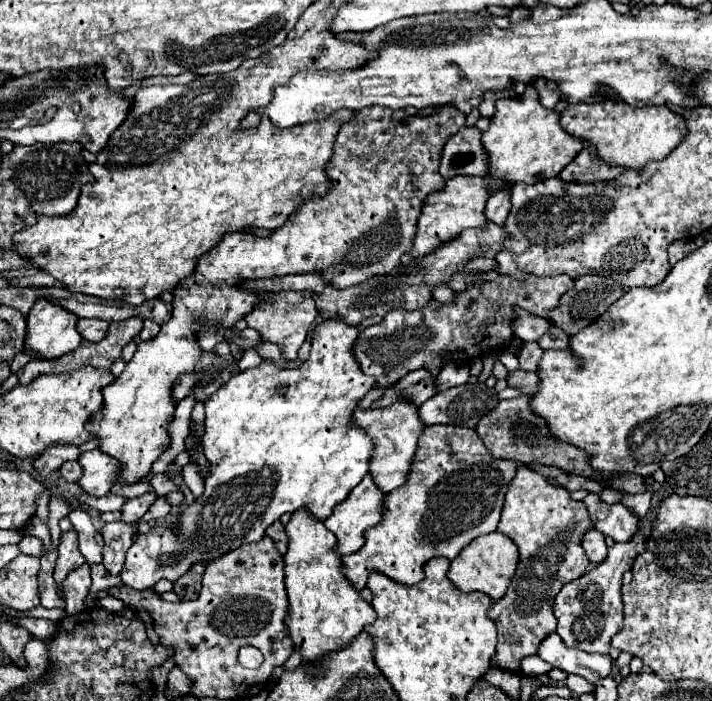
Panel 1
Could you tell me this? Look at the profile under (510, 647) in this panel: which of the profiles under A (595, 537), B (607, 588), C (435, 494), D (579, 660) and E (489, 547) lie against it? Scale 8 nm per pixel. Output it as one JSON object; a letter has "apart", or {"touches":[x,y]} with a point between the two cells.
{"A":{"touches":[582,545]},"B":{"touches":[556,595]},"C":{"touches":[504,496]},"D":{"touches":[542,639]},"E":{"touches":[518,561]}}

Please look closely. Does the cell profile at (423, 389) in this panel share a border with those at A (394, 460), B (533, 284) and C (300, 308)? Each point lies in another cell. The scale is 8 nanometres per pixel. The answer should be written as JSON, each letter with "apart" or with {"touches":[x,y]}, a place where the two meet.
{"A":{"touches":[397,396]},"B":{"touches":[415,370]},"C":"apart"}

